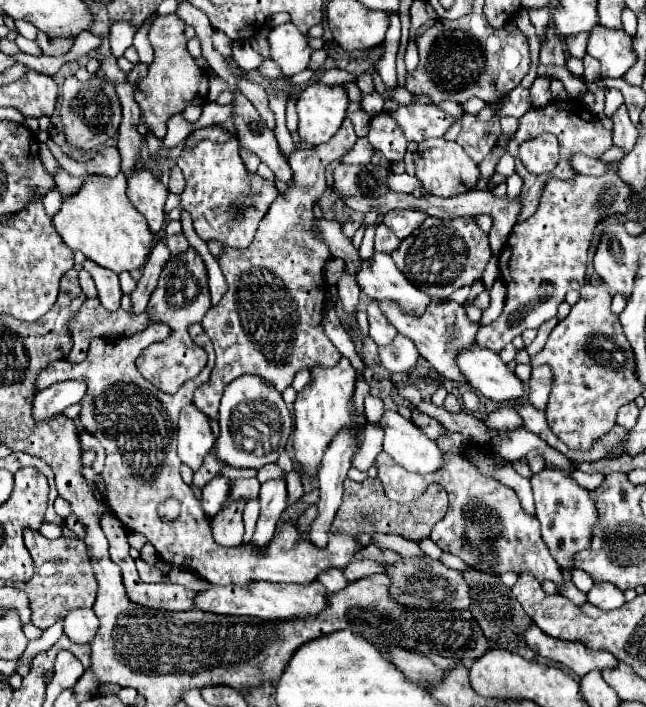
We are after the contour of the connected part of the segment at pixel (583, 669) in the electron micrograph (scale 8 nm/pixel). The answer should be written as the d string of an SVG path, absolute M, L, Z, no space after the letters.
M533 622L529 624L529 628L525 628L523 638L527 646L535 650L539 656L565 664L577 676L585 676L591 670L605 670L605 668L617 666L615 656L609 654L607 650L591 650L581 642L565 642L565 640L547 636Z

